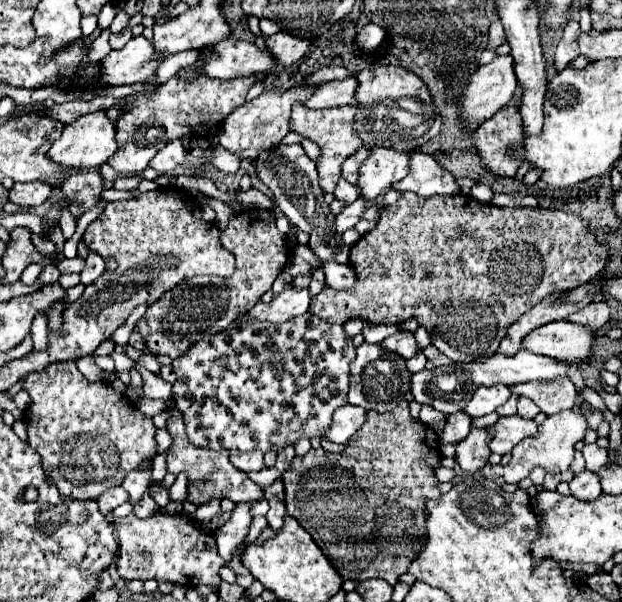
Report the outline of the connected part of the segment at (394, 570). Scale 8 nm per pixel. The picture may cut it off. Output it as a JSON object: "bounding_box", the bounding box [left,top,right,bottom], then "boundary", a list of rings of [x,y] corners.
{"bounding_box":[283,406,441,586],"boundary":[[[399,406],[397,410],[389,412],[389,414],[373,414],[367,412],[365,416],[365,426],[361,430],[357,430],[357,434],[345,444],[345,450],[339,454],[331,454],[325,452],[323,448],[311,450],[307,452],[303,458],[295,456],[291,462],[291,468],[287,472],[283,472],[283,482],[285,482],[285,502],[287,502],[287,514],[297,518],[305,530],[313,536],[313,540],[317,542],[317,546],[325,552],[325,556],[331,560],[331,564],[337,568],[337,572],[347,578],[347,580],[367,580],[367,578],[383,578],[387,580],[391,586],[399,580],[401,574],[407,572],[409,564],[421,554],[421,550],[425,548],[427,542],[427,510],[425,510],[425,502],[439,498],[439,480],[435,476],[435,470],[441,468],[441,452],[439,452],[439,438],[437,432],[431,430],[429,426],[425,426],[421,420],[411,420],[411,424],[399,424]]]}

